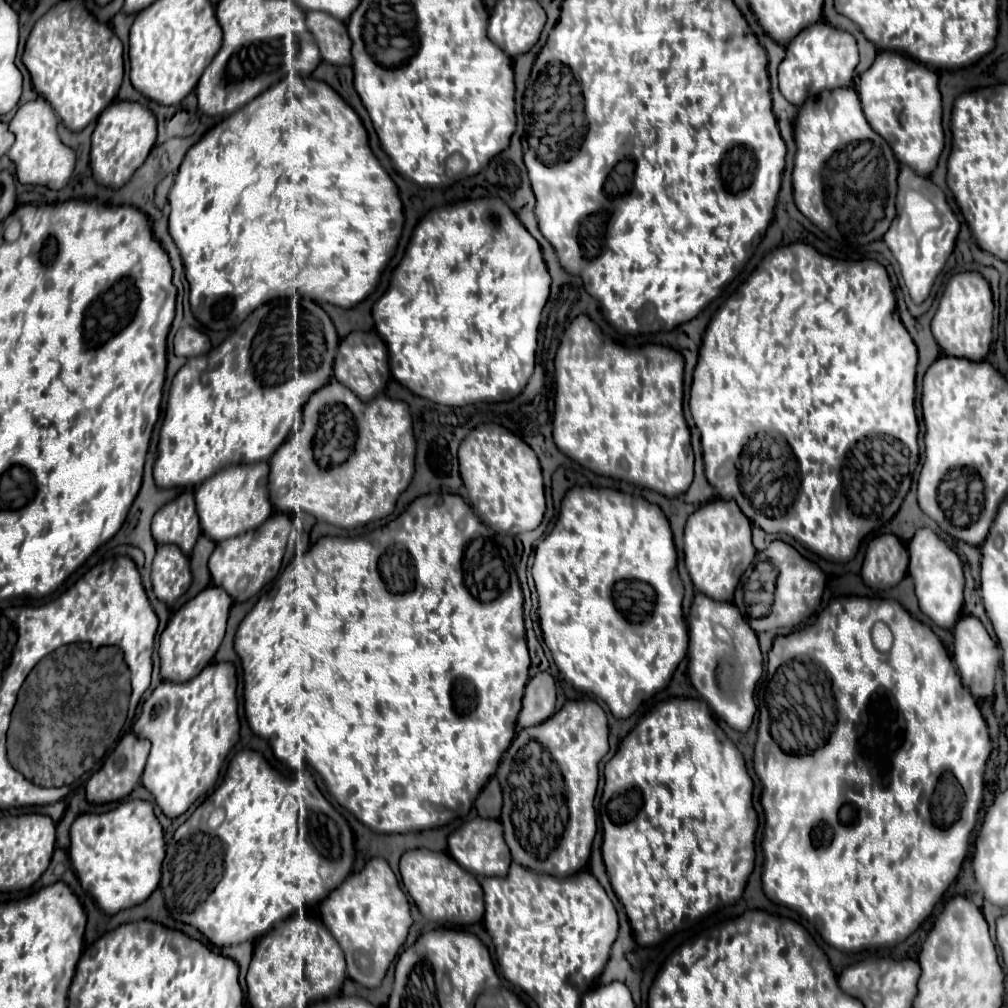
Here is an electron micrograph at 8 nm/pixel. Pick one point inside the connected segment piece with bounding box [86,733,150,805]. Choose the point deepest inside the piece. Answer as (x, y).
(117, 778)

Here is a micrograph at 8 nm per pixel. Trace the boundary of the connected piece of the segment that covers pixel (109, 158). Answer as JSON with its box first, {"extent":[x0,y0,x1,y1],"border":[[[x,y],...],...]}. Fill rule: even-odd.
{"extent":[90,101,156,189],"border":[[[114,101],[110,107],[106,107],[106,111],[102,111],[92,133],[90,165],[96,183],[110,189],[124,187],[132,179],[136,169],[146,161],[154,143],[156,143],[156,117],[152,115],[152,111],[148,111],[140,103]]]}

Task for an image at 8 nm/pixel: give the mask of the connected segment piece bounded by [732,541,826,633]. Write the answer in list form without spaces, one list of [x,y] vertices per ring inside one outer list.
[[[784,541],[770,543],[767,549],[757,553],[756,562],[760,560],[770,561],[770,549],[776,549],[776,563],[772,567],[778,571],[778,581],[776,581],[776,591],[774,591],[774,603],[772,603],[772,607],[768,607],[768,611],[764,611],[764,613],[758,615],[756,605],[746,605],[744,587],[738,587],[738,591],[734,595],[734,601],[732,601],[744,613],[748,625],[756,633],[772,631],[772,629],[794,629],[794,627],[798,627],[802,621],[806,621],[816,611],[816,607],[818,607],[820,599],[822,599],[822,593],[824,593],[824,583],[826,583],[826,575],[822,573],[822,569],[816,567],[814,563],[806,561],[794,547],[786,545]]]

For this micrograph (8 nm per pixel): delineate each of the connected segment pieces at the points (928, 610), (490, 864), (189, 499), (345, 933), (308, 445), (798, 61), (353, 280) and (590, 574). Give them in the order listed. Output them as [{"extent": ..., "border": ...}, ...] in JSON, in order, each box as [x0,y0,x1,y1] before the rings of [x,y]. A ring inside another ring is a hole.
[{"extent":[908,529,964,631],"border":[[[920,529],[908,545],[910,551],[910,577],[914,579],[916,597],[924,615],[938,627],[952,631],[964,607],[964,569],[960,557],[930,529]]]},{"extent":[448,817,512,877],"border":[[[480,817],[468,821],[464,827],[460,827],[456,833],[452,833],[448,837],[448,851],[450,851],[452,859],[462,869],[466,869],[466,871],[470,871],[472,875],[478,875],[478,877],[506,877],[508,867],[512,863],[510,851],[504,843],[502,825],[498,821],[480,819]]]},{"extent":[152,491,200,555],"border":[[[186,491],[166,503],[152,521],[152,537],[158,545],[178,545],[184,555],[190,555],[200,537],[200,519],[196,513],[194,493]]]},{"extent":[320,857,412,989],"border":[[[380,857],[368,861],[360,873],[350,875],[350,879],[346,879],[346,883],[342,883],[342,887],[338,887],[338,891],[320,905],[320,911],[322,923],[346,955],[348,977],[368,989],[380,987],[412,925],[408,899],[390,865]]]},{"extent":[270,377,414,529],"border":[[[334,377],[330,379],[330,383],[322,389],[318,389],[310,401],[306,403],[304,407],[304,423],[300,427],[300,431],[296,433],[290,433],[290,437],[286,439],[286,443],[274,453],[274,457],[270,459],[270,491],[272,495],[278,497],[280,493],[280,487],[288,487],[288,489],[294,489],[294,499],[296,503],[300,505],[302,511],[314,515],[316,519],[320,521],[326,521],[330,525],[336,525],[336,527],[342,527],[342,529],[356,529],[360,525],[366,525],[374,519],[382,519],[382,517],[388,517],[394,507],[396,507],[396,501],[400,497],[400,493],[410,485],[412,481],[412,475],[414,475],[414,435],[412,435],[412,421],[410,421],[410,411],[408,411],[408,405],[402,403],[402,401],[394,401],[394,399],[388,399],[386,395],[378,395],[376,399],[372,399],[370,403],[364,403],[360,401],[348,387],[342,387]],[[288,459],[298,459],[298,467],[290,471],[288,475]]]},{"extent":[778,23,858,107],"border":[[[816,23],[810,31],[802,31],[790,47],[786,47],[786,57],[778,69],[780,93],[794,107],[802,107],[808,97],[818,97],[826,89],[854,87],[856,65],[858,65],[856,39],[846,31],[836,31],[828,23]]]},{"extent":[168,75,404,331],"border":[[[288,75],[286,79],[278,81],[274,87],[268,87],[262,95],[258,95],[246,107],[238,109],[234,115],[218,123],[194,147],[190,147],[174,179],[174,185],[168,193],[168,205],[170,205],[168,231],[182,255],[184,273],[190,283],[192,313],[204,327],[212,331],[232,329],[240,325],[254,309],[274,299],[292,297],[292,295],[300,295],[316,303],[330,303],[342,309],[356,307],[376,289],[382,271],[396,253],[396,245],[404,229],[404,213],[402,213],[398,187],[386,175],[376,155],[372,153],[368,145],[368,133],[360,117],[332,87],[328,87],[322,81],[318,83],[314,79],[304,79],[300,75]]]},{"extent":[532,487,688,719],"border":[[[574,487],[574,489],[570,489],[562,499],[560,517],[558,517],[552,533],[546,535],[536,549],[536,557],[534,557],[534,565],[532,565],[532,577],[534,577],[536,593],[538,593],[538,599],[540,599],[538,615],[540,615],[544,643],[548,645],[562,677],[576,691],[584,691],[588,695],[594,695],[594,697],[602,699],[610,707],[612,715],[618,717],[618,719],[628,719],[638,709],[638,705],[642,701],[654,697],[658,691],[666,689],[674,671],[678,669],[680,661],[688,653],[688,627],[686,627],[684,613],[682,613],[684,590],[676,564],[677,554],[676,549],[674,549],[674,535],[672,535],[670,523],[664,517],[664,513],[660,511],[660,507],[650,505],[642,497],[634,497],[634,495],[628,495],[628,493],[622,493],[622,491],[614,491],[614,489],[594,489],[594,487]]]}]

